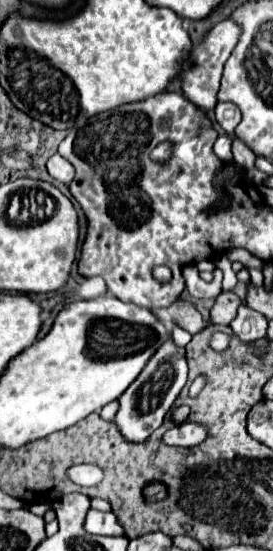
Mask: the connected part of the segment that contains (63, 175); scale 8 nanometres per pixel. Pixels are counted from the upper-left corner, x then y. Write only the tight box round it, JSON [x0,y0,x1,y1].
[46,153,74,183]

